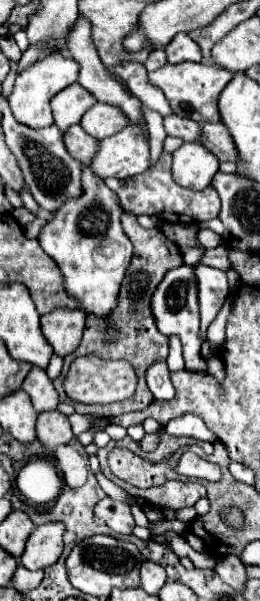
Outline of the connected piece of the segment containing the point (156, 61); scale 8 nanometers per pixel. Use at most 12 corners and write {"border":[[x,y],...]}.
{"border":[[162,48],[152,50],[146,70],[158,70],[166,64]]}

